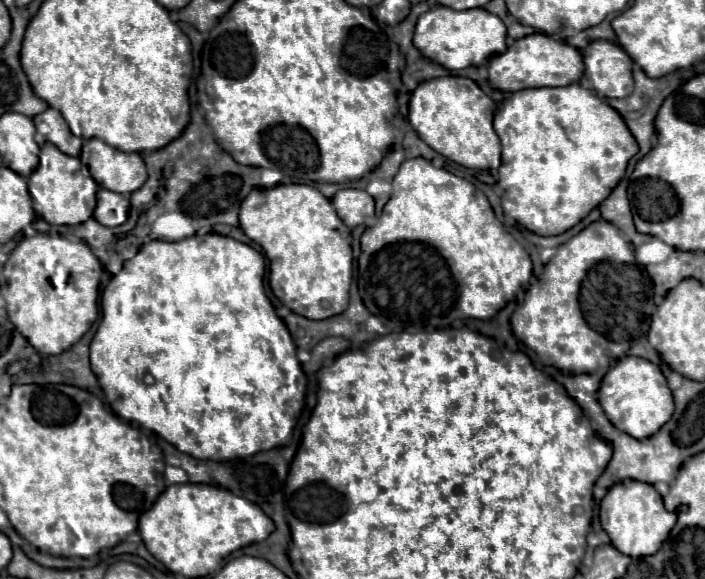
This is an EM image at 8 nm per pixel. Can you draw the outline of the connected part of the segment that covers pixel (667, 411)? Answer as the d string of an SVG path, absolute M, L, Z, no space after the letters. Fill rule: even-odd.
M624 356L608 370L598 390L598 402L604 408L608 420L618 430L638 440L656 434L672 418L672 412L674 412L672 390L668 388L660 368L636 356Z

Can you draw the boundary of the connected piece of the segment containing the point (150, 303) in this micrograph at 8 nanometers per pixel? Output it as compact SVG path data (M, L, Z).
M210 232L206 236L190 236L180 242L162 242L162 240L146 242L132 260L124 262L120 274L116 274L108 282L100 297L101 320L98 332L90 344L90 362L92 362L92 372L98 376L110 408L120 418L136 422L142 428L160 434L180 452L186 452L200 460L234 460L252 456L262 450L272 450L283 444L288 434L293 431L300 410L304 408L306 374L302 372L300 362L296 358L294 352L296 346L288 328L284 326L284 321L276 316L274 306L264 294L262 280L264 280L264 256L252 246L242 244L228 236L218 236Z

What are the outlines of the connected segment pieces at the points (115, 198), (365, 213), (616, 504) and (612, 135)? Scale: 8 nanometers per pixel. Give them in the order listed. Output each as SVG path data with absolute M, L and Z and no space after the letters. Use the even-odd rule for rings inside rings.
M100 188L96 192L96 198L98 198L98 206L94 210L94 218L102 226L120 226L126 222L130 208L130 200L126 196Z
M344 188L332 198L332 206L348 228L362 224L366 218L374 216L374 200L366 190Z
M624 480L612 486L604 500L600 502L600 522L612 544L626 556L640 558L656 554L662 542L668 538L676 524L676 514L666 512L662 496L650 484L640 484L636 480Z
M570 84L562 88L530 88L514 92L494 116L494 130L502 142L498 186L504 190L504 214L540 236L556 236L578 224L610 196L626 172L628 160L638 152L638 142L622 116L596 92Z

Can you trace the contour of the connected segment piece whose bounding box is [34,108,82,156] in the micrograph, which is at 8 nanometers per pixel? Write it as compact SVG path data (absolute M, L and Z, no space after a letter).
M54 108L44 110L40 116L34 118L34 124L36 124L35 141L38 145L50 142L68 156L80 154L82 140L72 136L68 124L64 122L64 118L58 110L54 110Z

